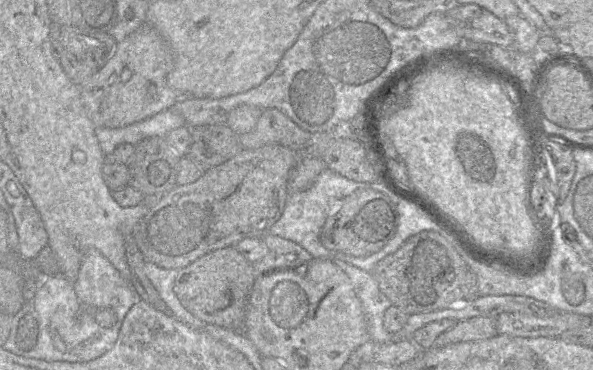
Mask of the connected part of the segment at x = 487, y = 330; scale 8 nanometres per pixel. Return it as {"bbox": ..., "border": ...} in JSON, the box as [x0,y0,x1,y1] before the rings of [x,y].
{"bbox":[434,317,497,347],"border":[[[472,317],[458,321],[453,328],[440,334],[434,347],[489,339],[497,334],[496,317]]]}

